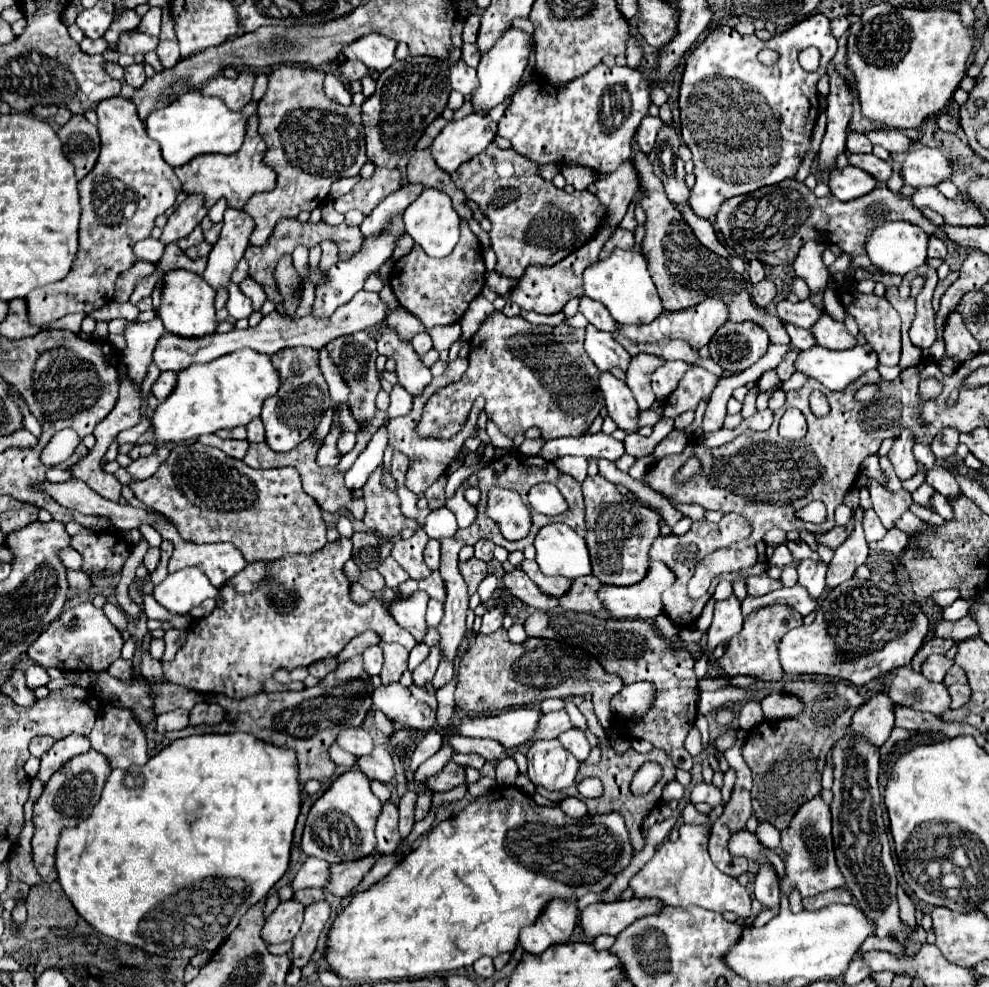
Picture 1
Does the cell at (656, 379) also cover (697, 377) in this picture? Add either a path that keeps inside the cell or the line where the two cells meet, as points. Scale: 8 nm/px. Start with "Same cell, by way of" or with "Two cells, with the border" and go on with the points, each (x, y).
Two cells, with the border (663, 403), (671, 395), (671, 392), (675, 391), (675, 388), (678, 386), (679, 380), (681, 380), (683, 374), (687, 372), (687, 370), (692, 365)

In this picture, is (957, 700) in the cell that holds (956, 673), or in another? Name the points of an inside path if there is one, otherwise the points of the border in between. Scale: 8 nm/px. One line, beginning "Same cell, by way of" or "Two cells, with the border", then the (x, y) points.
Two cells, with the border (947, 687), (952, 686), (956, 683), (964, 685), (968, 684)

